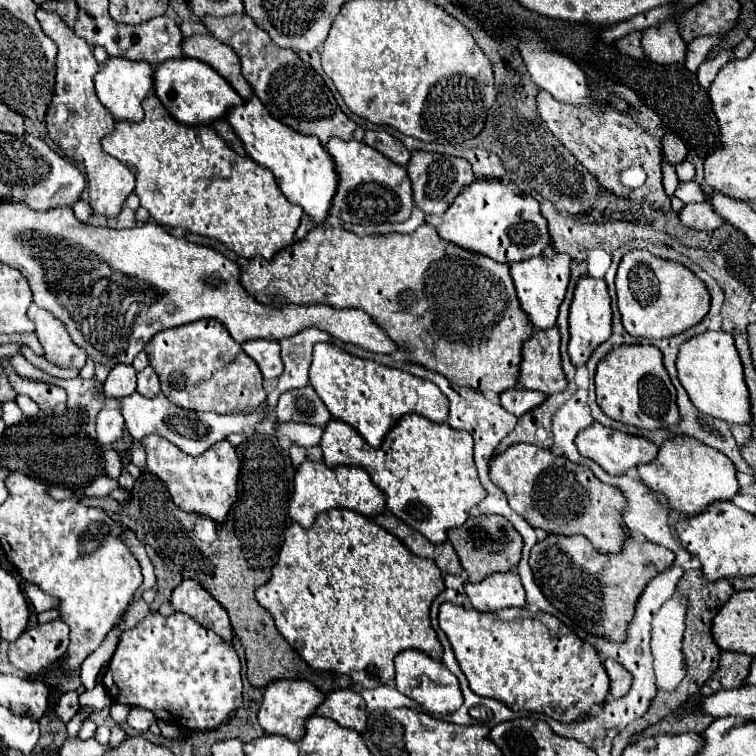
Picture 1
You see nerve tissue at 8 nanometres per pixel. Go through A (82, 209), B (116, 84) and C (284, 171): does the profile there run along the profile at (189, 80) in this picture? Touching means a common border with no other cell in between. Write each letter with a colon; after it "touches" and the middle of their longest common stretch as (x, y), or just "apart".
A: apart
B: touches (153, 80)
C: touches (232, 107)

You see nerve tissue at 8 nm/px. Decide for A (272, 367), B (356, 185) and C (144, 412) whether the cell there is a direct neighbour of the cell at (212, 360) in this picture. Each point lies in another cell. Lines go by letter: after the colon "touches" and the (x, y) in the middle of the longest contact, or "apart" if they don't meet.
A: touches (253, 361)
B: apart
C: touches (205, 411)

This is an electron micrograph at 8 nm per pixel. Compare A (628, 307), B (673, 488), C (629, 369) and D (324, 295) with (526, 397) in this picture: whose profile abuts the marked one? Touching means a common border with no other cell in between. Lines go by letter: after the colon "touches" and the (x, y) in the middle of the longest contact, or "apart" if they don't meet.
A: apart
B: apart
C: apart
D: touches (509, 389)

